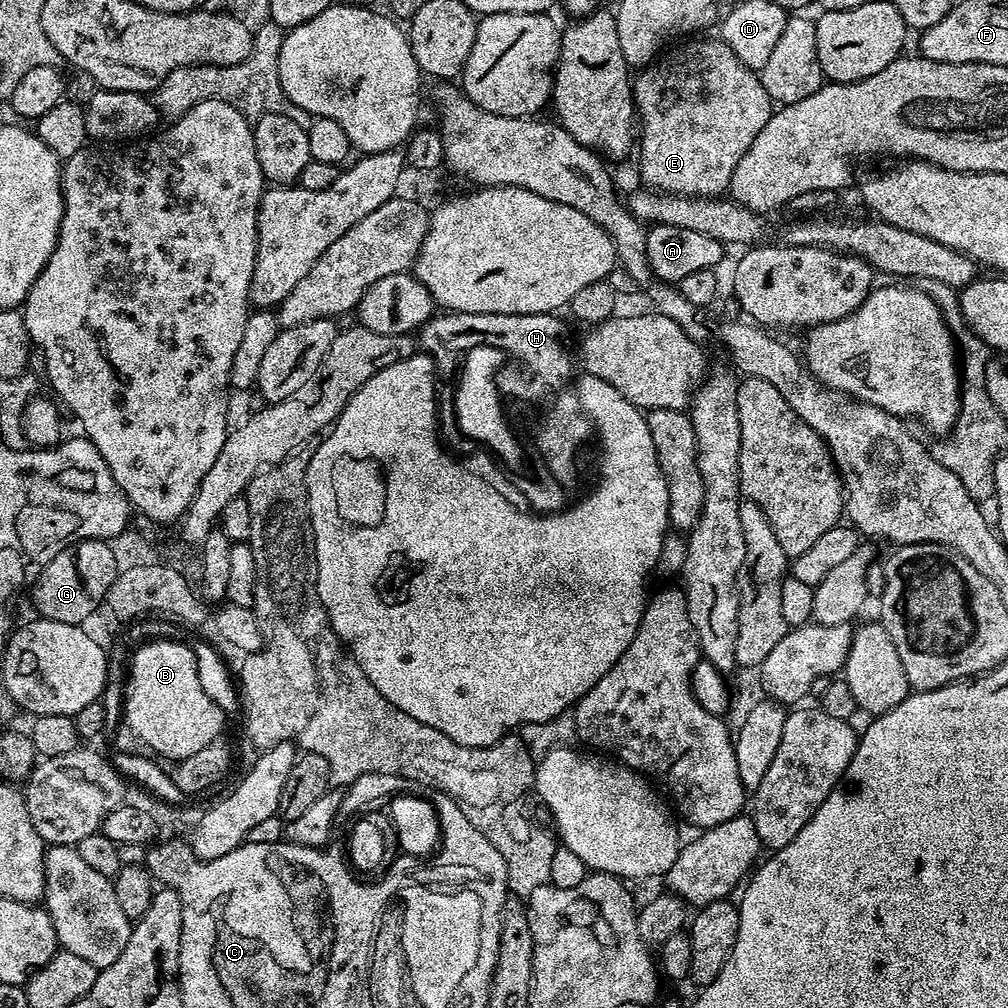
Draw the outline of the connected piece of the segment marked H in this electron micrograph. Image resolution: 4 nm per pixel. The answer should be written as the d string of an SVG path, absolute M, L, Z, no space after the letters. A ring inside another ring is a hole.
M449 312L433 314L418 329L418 344L427 355L444 366L448 352L466 354L480 346L497 348L499 352L529 364L548 384L560 384L563 380L571 381L574 356L564 349L564 324L559 315L543 312L542 314L474 314L473 312Z

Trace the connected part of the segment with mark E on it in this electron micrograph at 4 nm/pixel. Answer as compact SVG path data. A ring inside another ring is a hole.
M700 38L677 43L677 48L669 56L661 55L655 62L641 67L632 80L632 98L636 105L639 128L639 183L658 192L669 192L671 196L720 198L728 192L734 166L738 166L742 154L750 150L750 142L758 138L758 130L770 122L774 102L770 94L766 94L759 75L738 62L738 54L734 54L734 50L730 50L723 40L696 39Z

